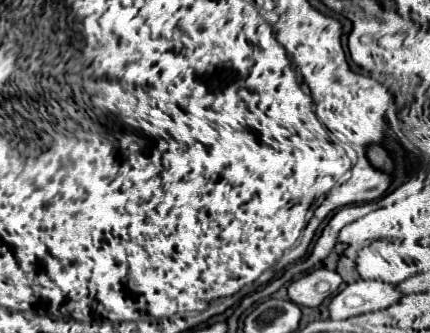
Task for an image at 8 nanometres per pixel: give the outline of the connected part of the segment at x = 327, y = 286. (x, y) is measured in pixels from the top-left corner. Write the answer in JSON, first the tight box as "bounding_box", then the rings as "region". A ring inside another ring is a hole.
{"bounding_box":[287,268,341,306],"region":[[[319,268],[293,280],[287,292],[289,292],[289,300],[293,300],[299,306],[319,306],[325,298],[335,294],[339,284],[341,284],[341,276],[337,272]]]}

